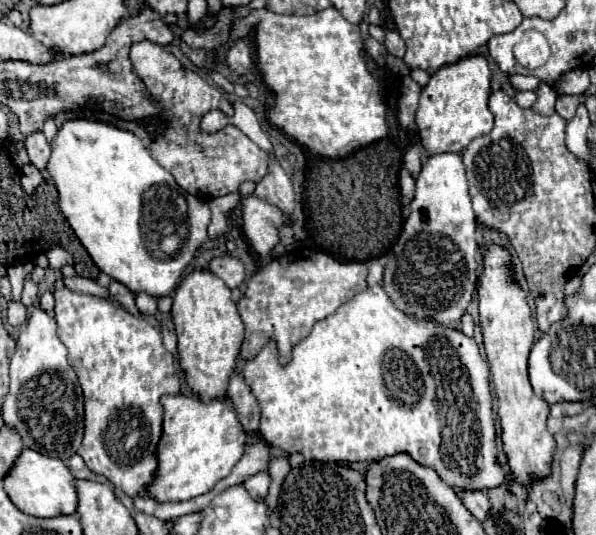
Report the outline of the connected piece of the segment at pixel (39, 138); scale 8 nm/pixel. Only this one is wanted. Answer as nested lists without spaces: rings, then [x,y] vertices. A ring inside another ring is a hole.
[[[32,132],[26,140],[26,150],[30,156],[30,162],[38,168],[38,170],[46,170],[48,158],[50,158],[50,144],[46,140],[46,136],[42,132]]]

